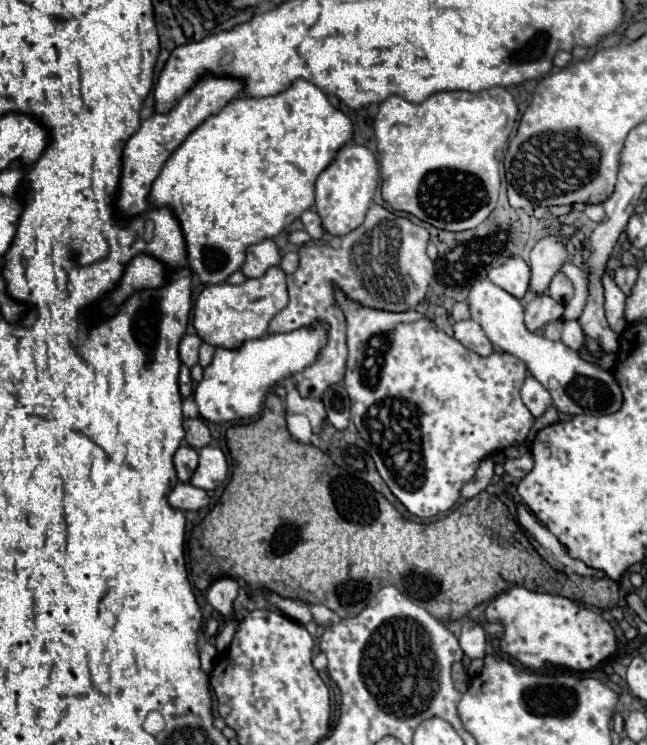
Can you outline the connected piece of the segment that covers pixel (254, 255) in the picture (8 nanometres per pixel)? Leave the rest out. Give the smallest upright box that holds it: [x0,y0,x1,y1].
[242,240,280,278]

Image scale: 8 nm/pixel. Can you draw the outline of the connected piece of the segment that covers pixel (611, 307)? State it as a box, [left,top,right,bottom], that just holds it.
[602,274,626,332]

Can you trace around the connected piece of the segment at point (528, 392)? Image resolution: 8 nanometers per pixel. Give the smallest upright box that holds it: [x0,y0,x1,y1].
[522,376,552,418]

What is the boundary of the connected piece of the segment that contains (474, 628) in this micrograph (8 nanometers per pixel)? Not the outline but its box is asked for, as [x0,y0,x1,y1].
[460,622,486,660]

